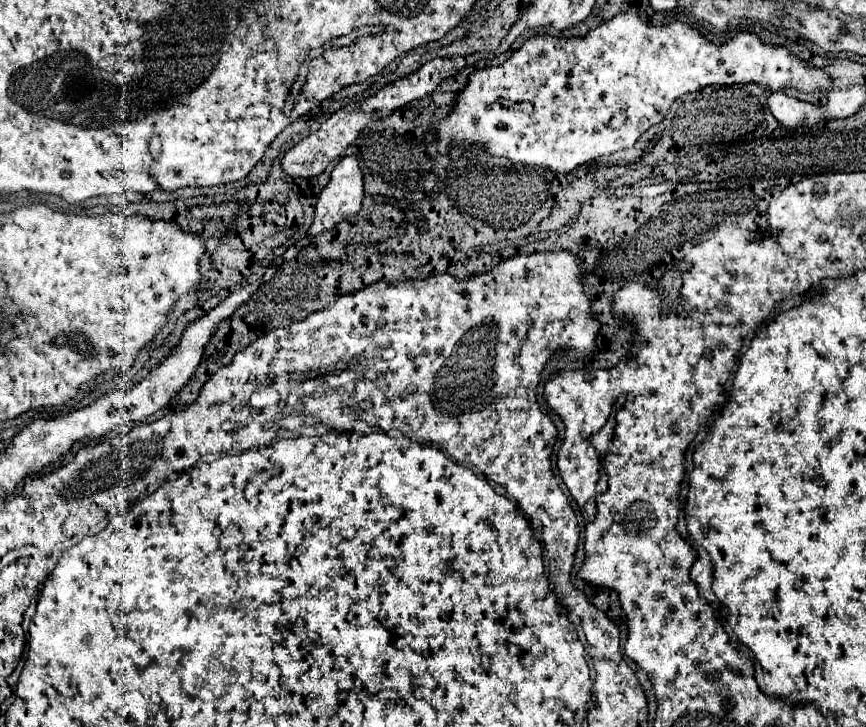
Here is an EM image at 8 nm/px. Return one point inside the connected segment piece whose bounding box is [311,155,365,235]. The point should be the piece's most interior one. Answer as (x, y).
(341, 199)

